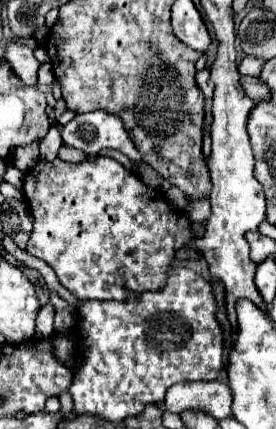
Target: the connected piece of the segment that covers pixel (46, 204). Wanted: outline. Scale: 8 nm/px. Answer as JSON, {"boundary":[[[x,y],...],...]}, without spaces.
{"boundary":[[[94,157],[84,163],[66,163],[62,159],[38,161],[34,169],[26,173],[22,191],[34,217],[26,251],[48,263],[60,283],[82,301],[124,301],[128,293],[142,295],[166,287],[176,251],[196,239],[190,219],[184,213],[176,213],[160,191],[144,185],[132,171],[110,157]]]}

